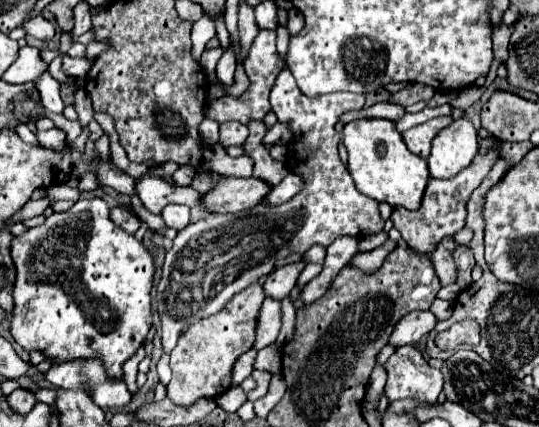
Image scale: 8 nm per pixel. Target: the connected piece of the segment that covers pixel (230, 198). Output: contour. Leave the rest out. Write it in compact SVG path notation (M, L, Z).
M224 177L214 189L204 195L204 205L212 213L236 213L262 203L270 189L272 185L264 179Z

